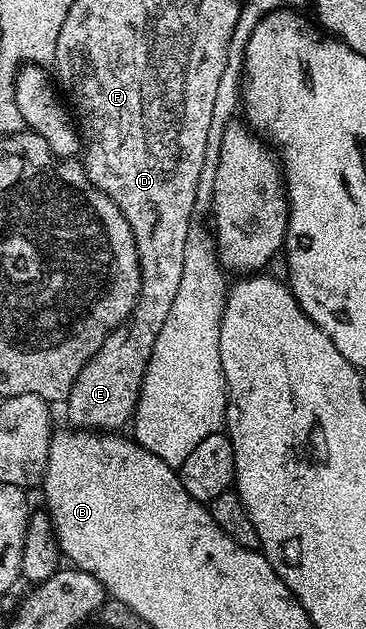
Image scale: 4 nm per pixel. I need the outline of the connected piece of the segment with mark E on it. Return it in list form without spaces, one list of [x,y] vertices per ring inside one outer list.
[[[132,230],[136,241],[136,251],[140,261],[140,299],[132,315],[117,328],[108,333],[108,338],[98,348],[98,352],[85,364],[74,388],[68,393],[66,407],[68,418],[73,427],[93,432],[116,432],[119,426],[133,421],[136,406],[140,403],[140,387],[144,385],[144,374],[148,371],[148,361],[152,359],[154,340],[158,340],[158,332],[162,332],[162,324],[166,324],[166,316],[170,316],[170,304],[174,304],[174,295],[178,292],[178,284],[182,280],[182,263],[186,257],[188,237],[184,230]]]

